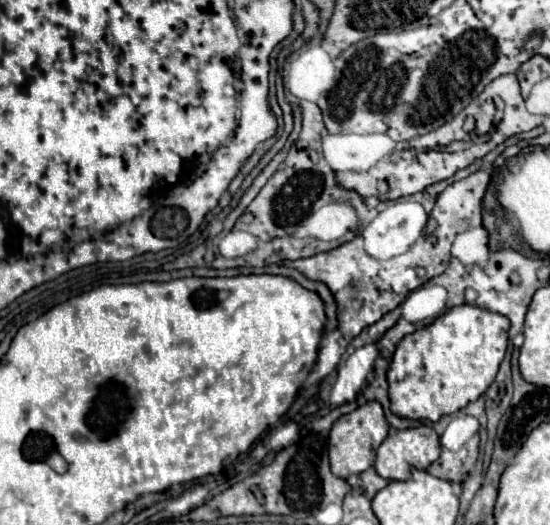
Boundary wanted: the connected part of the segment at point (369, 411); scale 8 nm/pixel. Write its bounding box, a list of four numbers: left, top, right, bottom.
[328,401,390,479]

